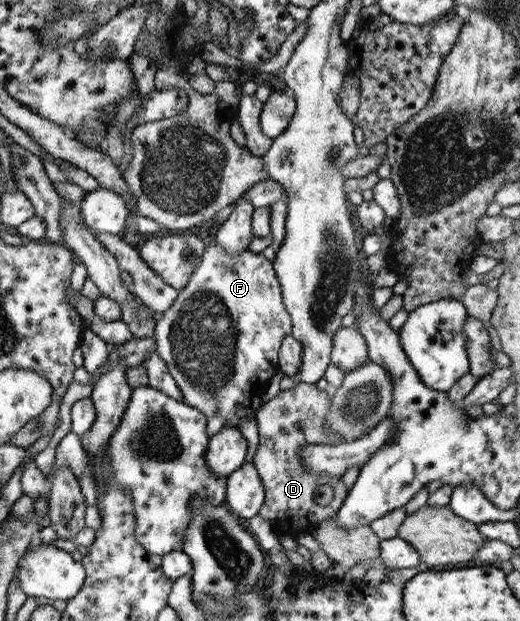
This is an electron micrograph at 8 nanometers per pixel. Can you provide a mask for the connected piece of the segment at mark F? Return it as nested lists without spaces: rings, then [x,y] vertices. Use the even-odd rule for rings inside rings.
[[[215,241],[205,248],[194,272],[190,274],[190,278],[188,278],[184,288],[176,291],[175,298],[172,300],[170,306],[168,306],[168,309],[157,316],[153,338],[156,344],[155,352],[160,359],[164,360],[166,368],[168,368],[168,372],[170,372],[170,377],[174,380],[174,384],[178,386],[183,396],[182,403],[198,410],[198,412],[206,416],[206,419],[216,414],[220,417],[224,416],[224,426],[238,427],[240,418],[252,417],[255,411],[262,405],[261,397],[266,393],[268,381],[272,375],[279,371],[279,367],[276,363],[278,348],[280,347],[282,338],[286,337],[288,334],[291,334],[291,319],[282,305],[278,278],[276,274],[274,274],[271,263],[268,262],[262,254],[251,253],[247,250],[240,251],[239,253],[227,253],[227,251],[220,245],[217,245]]]

